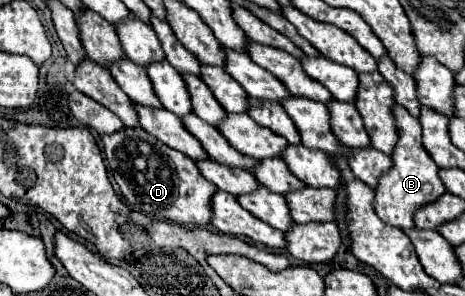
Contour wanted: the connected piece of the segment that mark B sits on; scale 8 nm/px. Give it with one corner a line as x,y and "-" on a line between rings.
397,103
391,107
395,115
395,127
397,127
397,145
391,153
391,169
379,177
379,183
375,187
375,199
373,199
373,209
375,213
389,225
407,229
415,227
413,225
413,213
415,209
423,207
425,203
435,201
445,193
443,183
439,179
439,167
435,161
427,155
427,151
421,145
421,127
415,117
409,115
409,111
403,111

